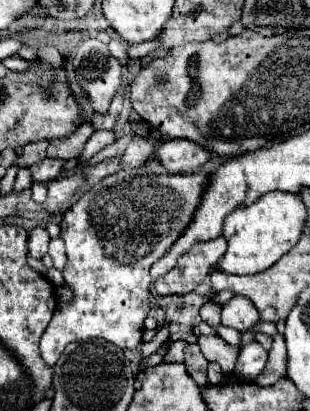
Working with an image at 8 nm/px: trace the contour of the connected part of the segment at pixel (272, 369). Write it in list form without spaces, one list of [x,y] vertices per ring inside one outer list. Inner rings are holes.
[[[276,334],[274,344],[272,344],[272,348],[268,352],[268,364],[266,364],[264,372],[254,382],[260,384],[260,386],[276,384],[280,378],[286,376],[286,362],[288,362],[288,356],[286,356],[284,336],[282,334]]]

